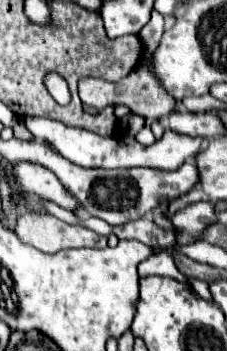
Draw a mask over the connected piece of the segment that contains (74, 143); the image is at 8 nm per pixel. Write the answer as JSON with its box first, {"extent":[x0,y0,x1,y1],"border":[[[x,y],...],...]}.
{"extent":[60,126,202,170],"border":[[[64,126],[64,146],[60,146],[60,154],[78,166],[92,166],[92,168],[158,168],[158,170],[176,170],[188,156],[194,156],[200,150],[202,138],[180,136],[172,130],[166,130],[164,136],[154,146],[142,146],[133,137],[98,136],[88,130],[68,128]]]}

